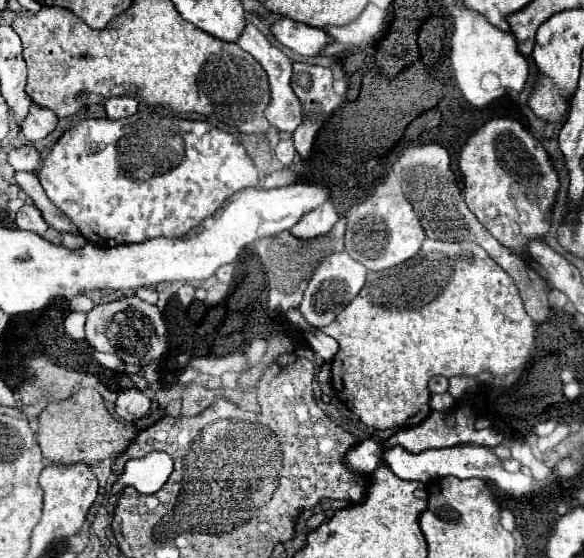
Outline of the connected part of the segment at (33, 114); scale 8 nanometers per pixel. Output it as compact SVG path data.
M32 105L20 131L30 143L36 143L36 141L42 141L44 137L48 137L56 127L58 127L58 119L52 111Z

